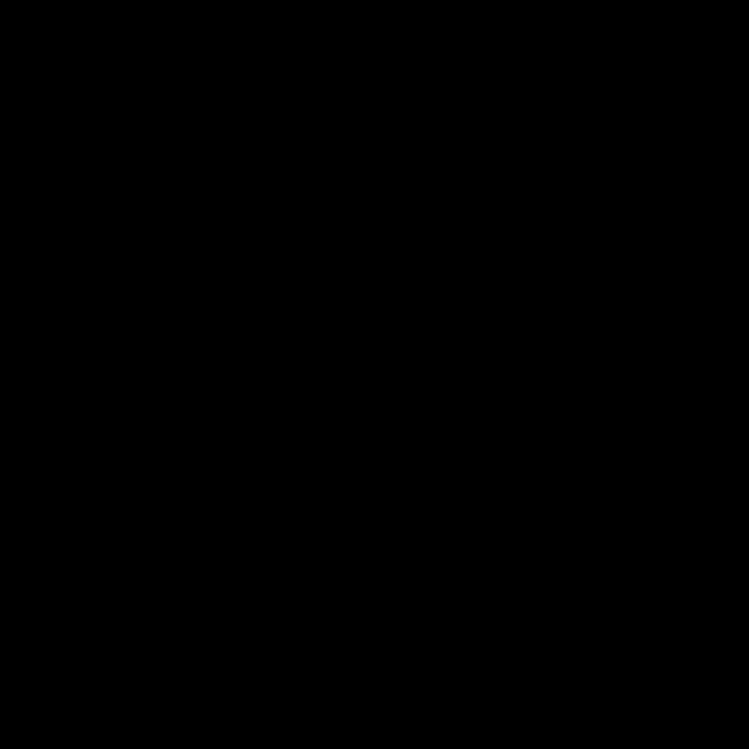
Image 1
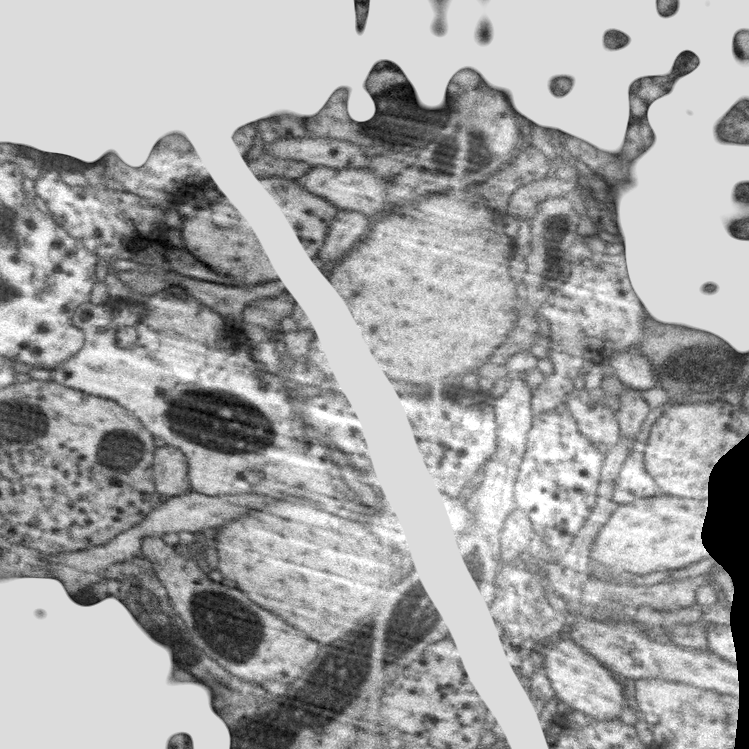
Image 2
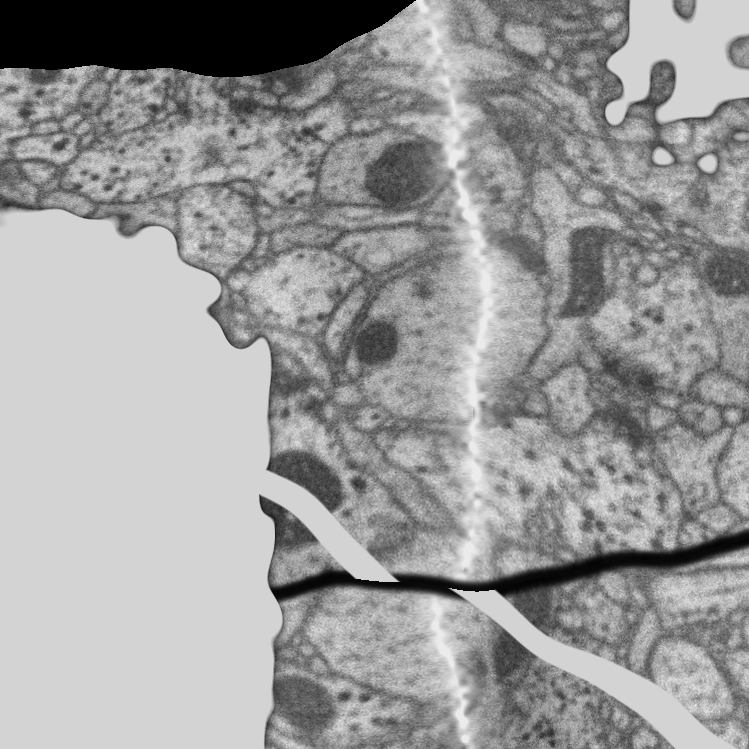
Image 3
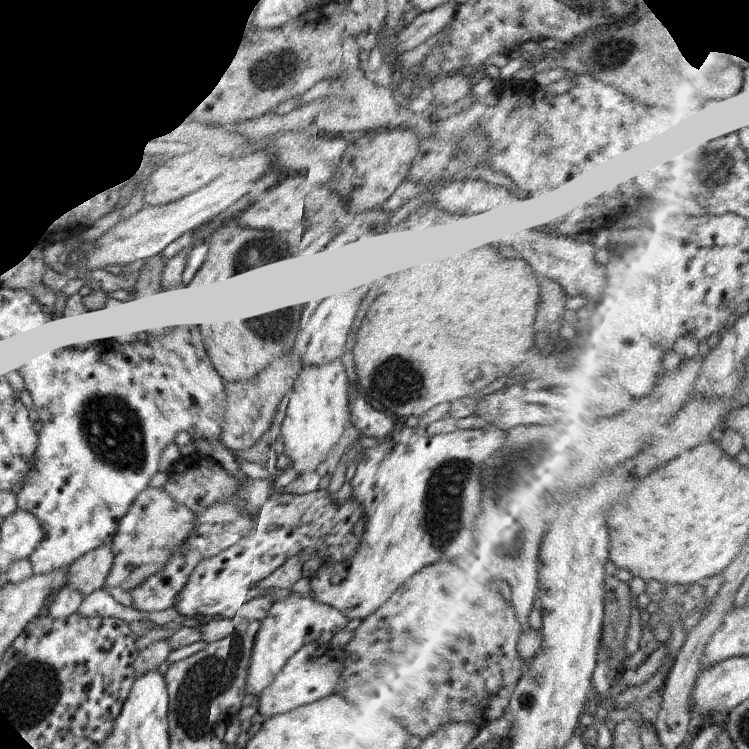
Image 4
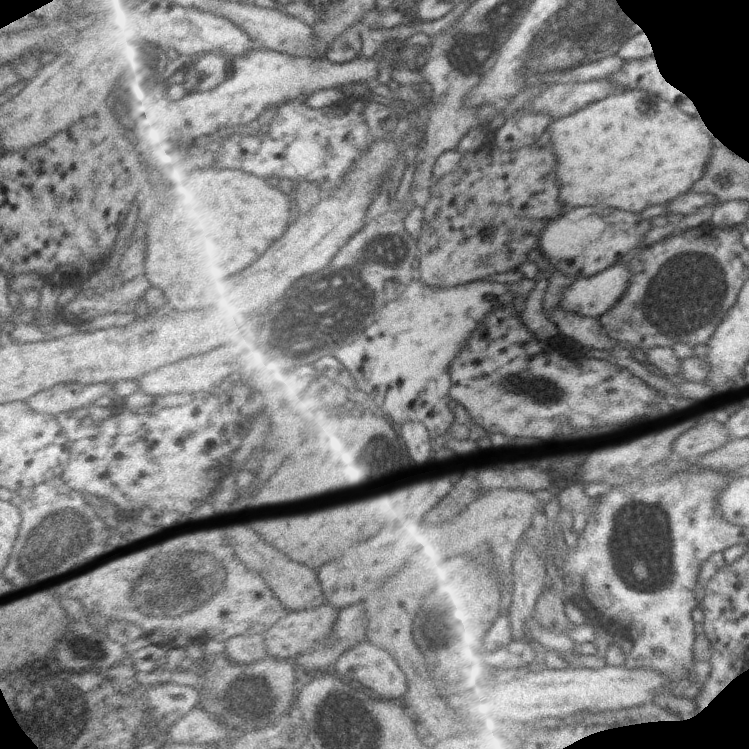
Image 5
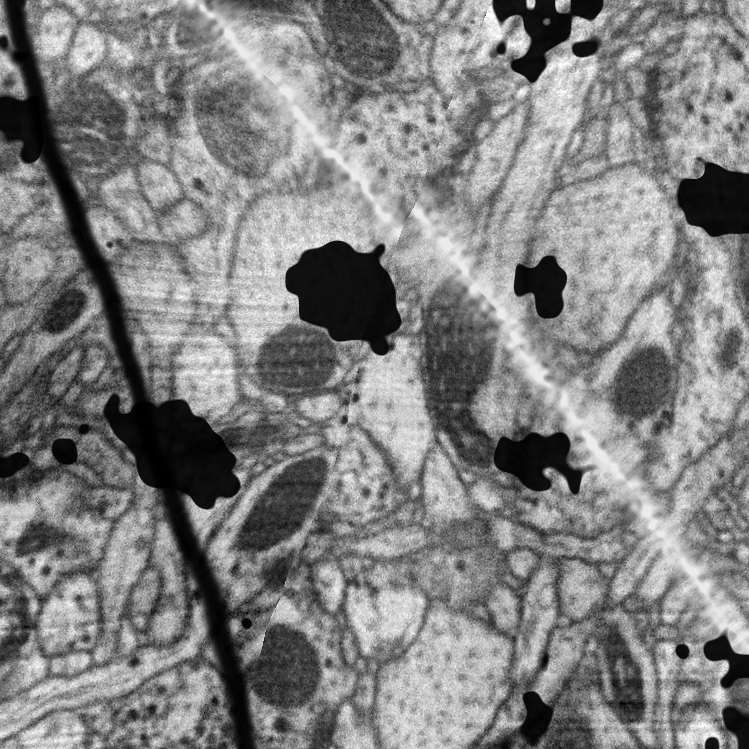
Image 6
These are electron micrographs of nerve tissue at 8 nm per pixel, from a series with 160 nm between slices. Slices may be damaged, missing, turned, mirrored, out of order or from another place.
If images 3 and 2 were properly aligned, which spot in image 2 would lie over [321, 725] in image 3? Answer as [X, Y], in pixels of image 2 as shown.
[237, 645]

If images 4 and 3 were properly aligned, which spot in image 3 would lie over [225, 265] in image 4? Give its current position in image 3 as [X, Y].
[385, 148]

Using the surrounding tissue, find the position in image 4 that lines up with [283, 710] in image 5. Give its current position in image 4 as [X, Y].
[396, 62]

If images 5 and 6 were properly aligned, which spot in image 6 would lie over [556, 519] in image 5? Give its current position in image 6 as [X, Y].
[132, 471]

